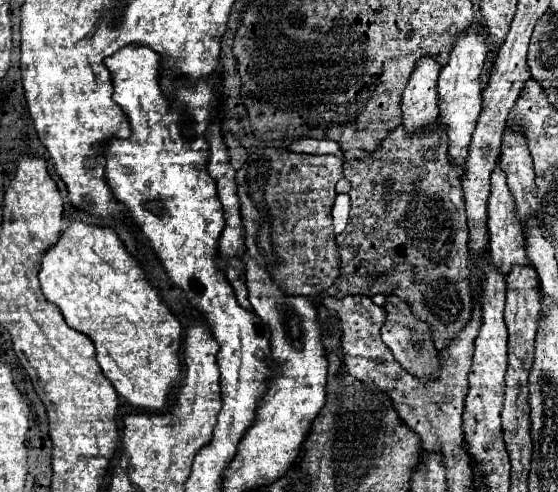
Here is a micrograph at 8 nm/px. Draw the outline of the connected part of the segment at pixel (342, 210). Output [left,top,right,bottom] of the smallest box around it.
[332,194,350,234]

